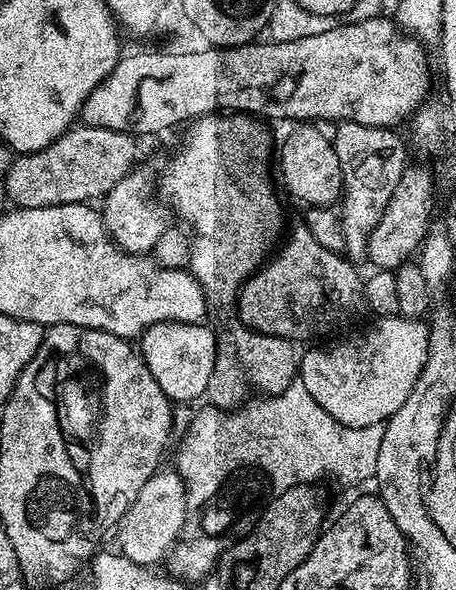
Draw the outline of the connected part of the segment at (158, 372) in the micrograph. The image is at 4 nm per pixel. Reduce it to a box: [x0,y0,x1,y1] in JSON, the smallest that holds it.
[138,321,217,403]

